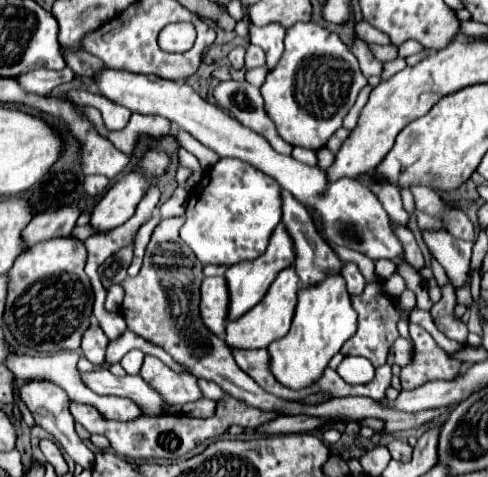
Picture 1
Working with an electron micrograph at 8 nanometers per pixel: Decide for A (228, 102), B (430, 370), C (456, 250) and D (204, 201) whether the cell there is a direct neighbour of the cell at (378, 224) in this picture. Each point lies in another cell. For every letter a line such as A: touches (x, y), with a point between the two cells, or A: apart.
A: touches (250, 128)
B: apart
C: apart
D: touches (256, 168)

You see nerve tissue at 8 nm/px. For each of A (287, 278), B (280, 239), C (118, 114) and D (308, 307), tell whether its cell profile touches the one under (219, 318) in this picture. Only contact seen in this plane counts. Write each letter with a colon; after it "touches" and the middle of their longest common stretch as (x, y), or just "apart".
A: touches (225, 328)
B: touches (229, 296)
C: apart
D: apart

